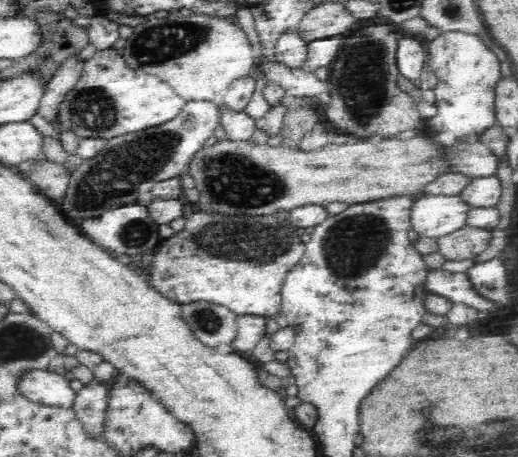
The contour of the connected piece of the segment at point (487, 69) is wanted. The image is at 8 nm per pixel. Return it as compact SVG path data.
M459 31L443 32L427 42L427 52L426 66L438 77L437 85L433 88L437 114L427 119L427 127L433 133L451 133L456 140L485 133L485 129L496 123L494 87L501 76L493 52L489 53L482 47L478 37Z

